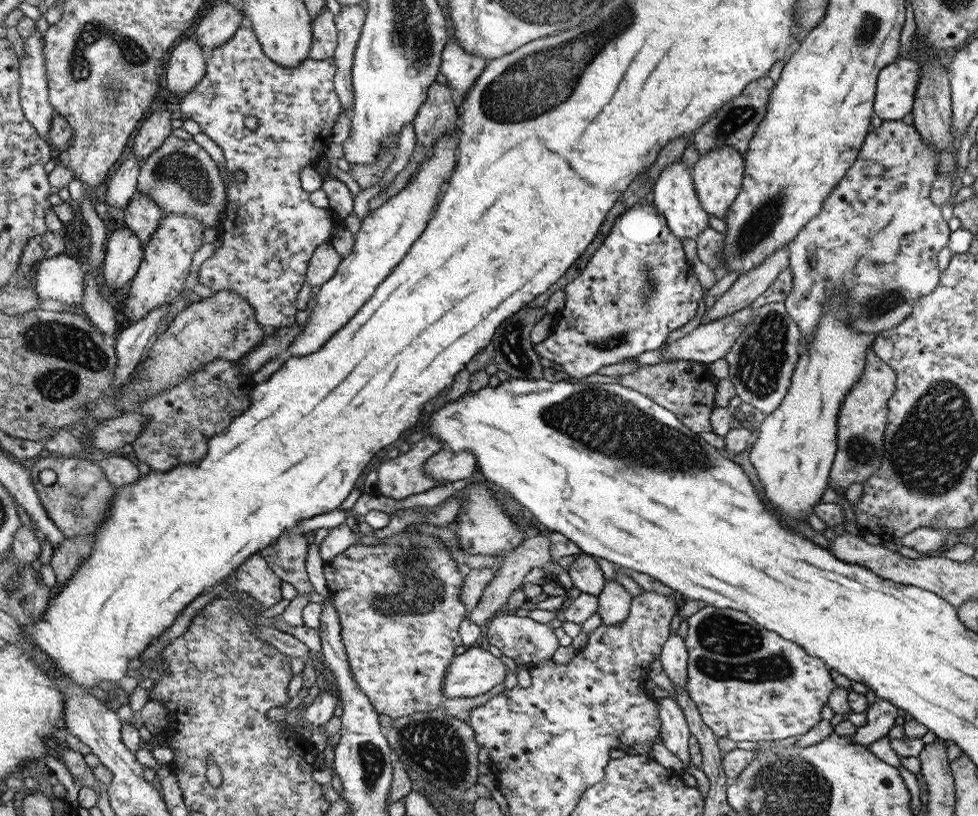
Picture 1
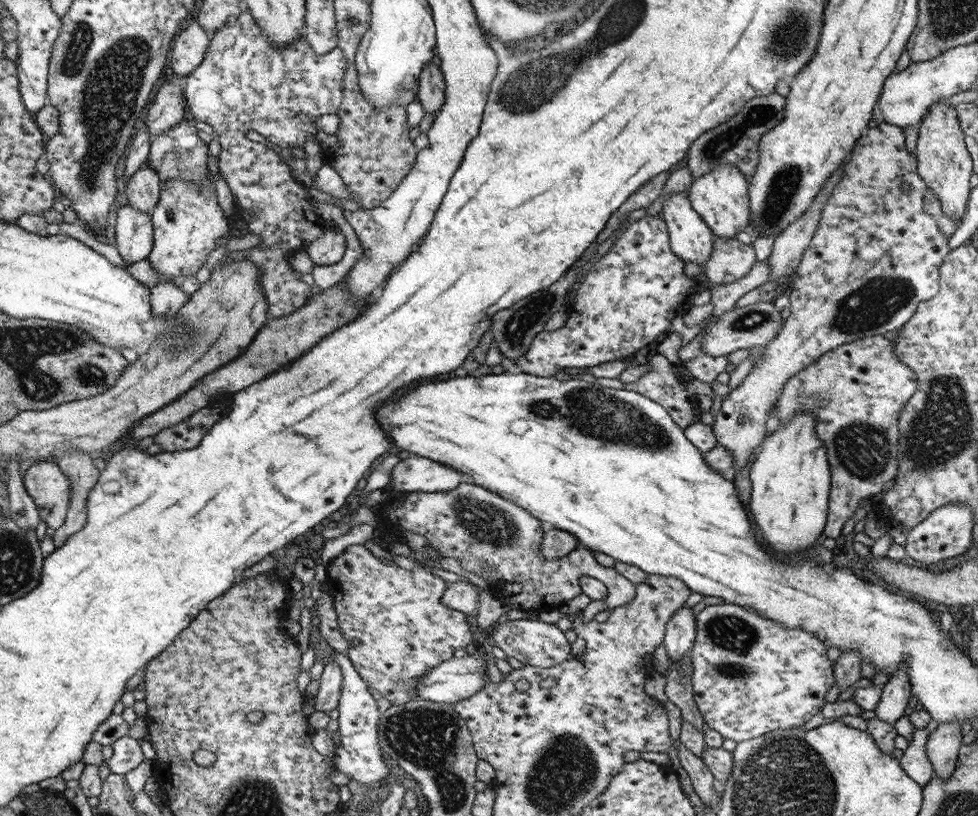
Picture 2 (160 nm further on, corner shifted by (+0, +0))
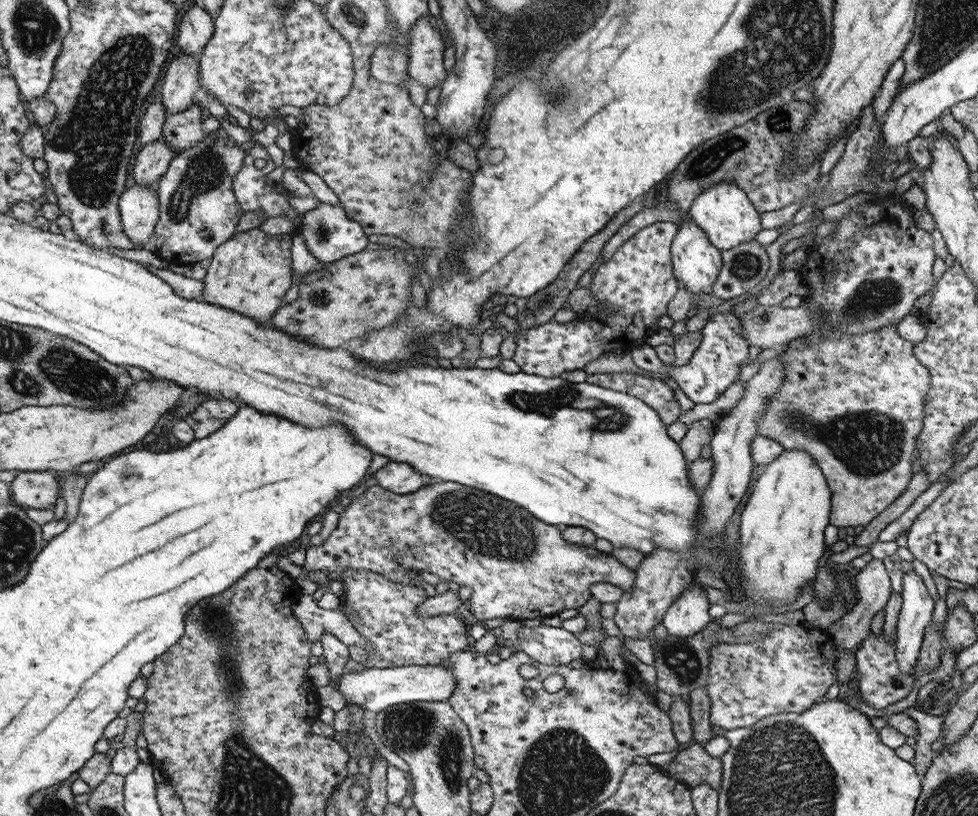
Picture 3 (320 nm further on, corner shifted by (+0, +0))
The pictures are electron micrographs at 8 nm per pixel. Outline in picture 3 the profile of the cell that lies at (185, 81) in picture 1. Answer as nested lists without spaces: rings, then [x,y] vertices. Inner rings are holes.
[[[196,5],[185,12],[178,26],[178,46],[184,55],[198,56],[213,35],[215,24],[211,14]]]

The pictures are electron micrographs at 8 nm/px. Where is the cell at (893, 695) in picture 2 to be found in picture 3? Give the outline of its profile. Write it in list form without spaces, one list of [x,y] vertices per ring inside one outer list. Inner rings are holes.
[[[906,566],[903,576],[902,600],[900,614],[898,615],[897,641],[895,642],[897,646],[896,664],[900,668],[900,674],[914,676],[916,672],[914,666],[918,662],[919,650],[924,639],[925,629],[932,622],[935,602],[928,593],[922,578],[910,566]]]

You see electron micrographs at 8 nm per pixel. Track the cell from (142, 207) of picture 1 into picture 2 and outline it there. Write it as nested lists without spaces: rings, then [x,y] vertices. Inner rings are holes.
[[[148,163],[138,168],[126,184],[128,205],[132,205],[142,212],[147,212],[151,216],[163,190],[158,174],[159,172],[156,172],[154,167],[148,166]]]

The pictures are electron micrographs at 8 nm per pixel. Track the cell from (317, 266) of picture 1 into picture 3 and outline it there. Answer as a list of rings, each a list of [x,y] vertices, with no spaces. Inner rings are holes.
[[[321,202],[313,210],[304,213],[302,222],[303,228],[300,234],[304,237],[308,251],[322,264],[336,263],[337,260],[360,253],[370,242],[366,238],[363,226],[348,216],[342,203],[334,206]]]

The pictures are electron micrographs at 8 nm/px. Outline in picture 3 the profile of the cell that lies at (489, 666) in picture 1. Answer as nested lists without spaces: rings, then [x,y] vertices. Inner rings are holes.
[[[439,665],[397,668],[365,668],[362,672],[342,674],[336,689],[344,696],[346,702],[357,704],[366,711],[382,712],[388,707],[405,702],[442,702],[448,700],[456,686],[456,677],[452,670]]]

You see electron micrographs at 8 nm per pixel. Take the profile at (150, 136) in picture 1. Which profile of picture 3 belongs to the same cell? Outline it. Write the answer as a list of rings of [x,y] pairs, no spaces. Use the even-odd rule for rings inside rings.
[[[182,54],[170,62],[160,92],[167,115],[186,111],[200,97],[199,69],[199,58],[195,55]]]

